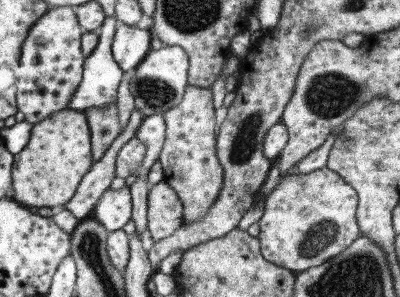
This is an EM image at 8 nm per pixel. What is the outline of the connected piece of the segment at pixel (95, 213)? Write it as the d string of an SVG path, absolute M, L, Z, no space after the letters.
M129 187L106 189L88 218L97 220L108 232L120 230L131 219Z

